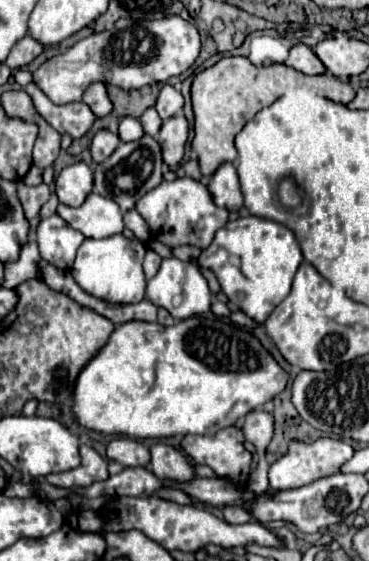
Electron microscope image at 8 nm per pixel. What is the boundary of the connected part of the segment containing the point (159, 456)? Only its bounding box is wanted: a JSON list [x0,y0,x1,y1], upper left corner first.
[150,444,196,484]

